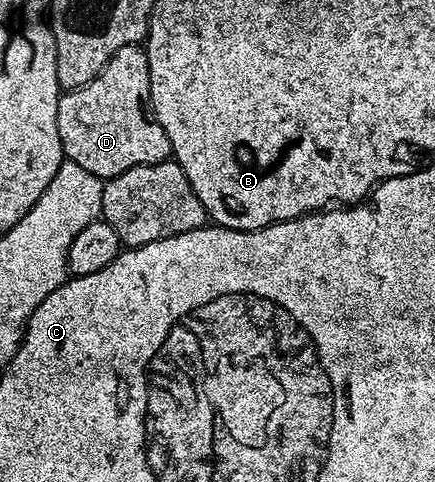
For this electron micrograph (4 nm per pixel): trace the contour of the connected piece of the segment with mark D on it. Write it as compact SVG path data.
M143 45L120 46L114 56L86 84L77 90L63 91L58 100L58 136L62 140L62 148L67 161L86 168L86 172L94 172L102 180L117 178L135 166L142 164L158 164L172 158L172 145L166 132L157 124L151 111L150 100L150 64L148 52Z

